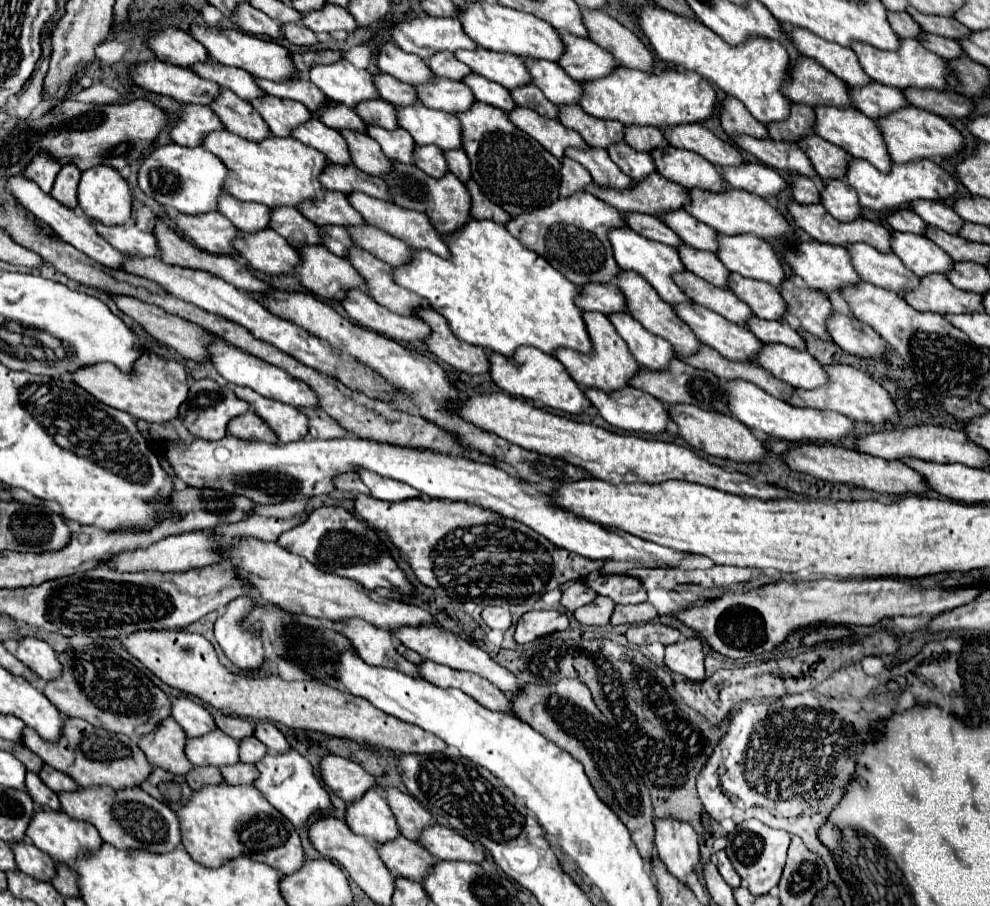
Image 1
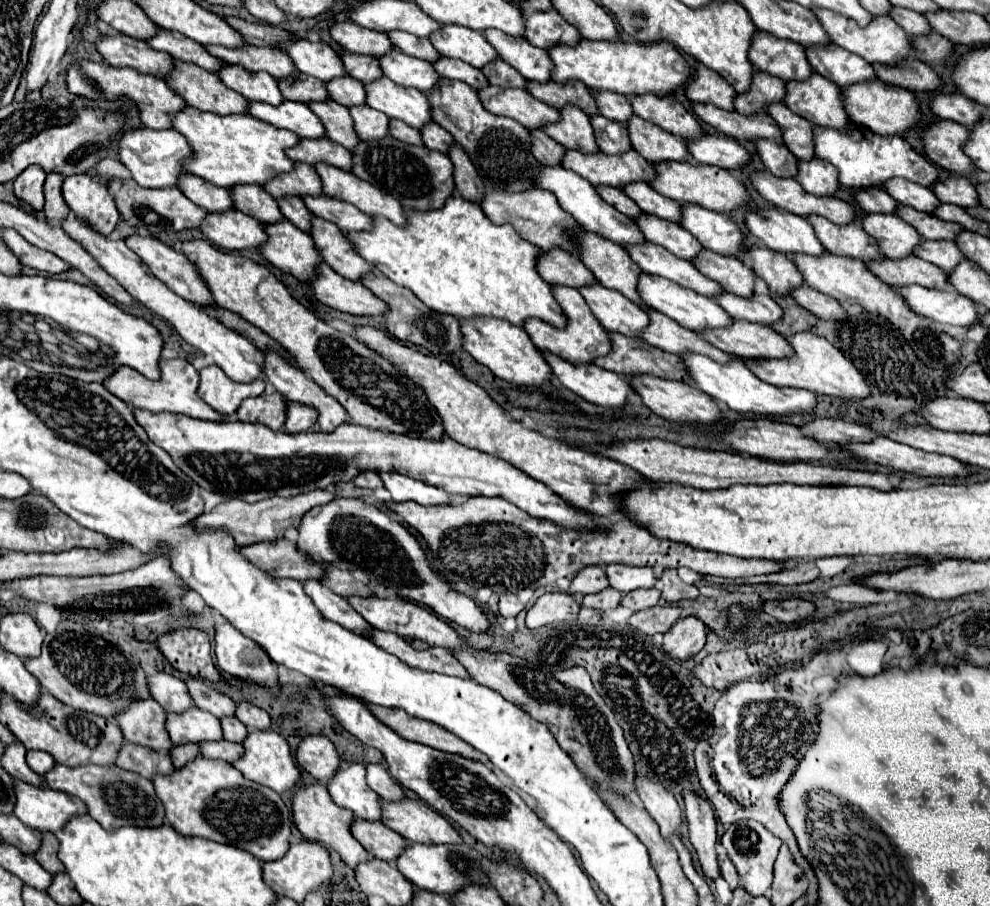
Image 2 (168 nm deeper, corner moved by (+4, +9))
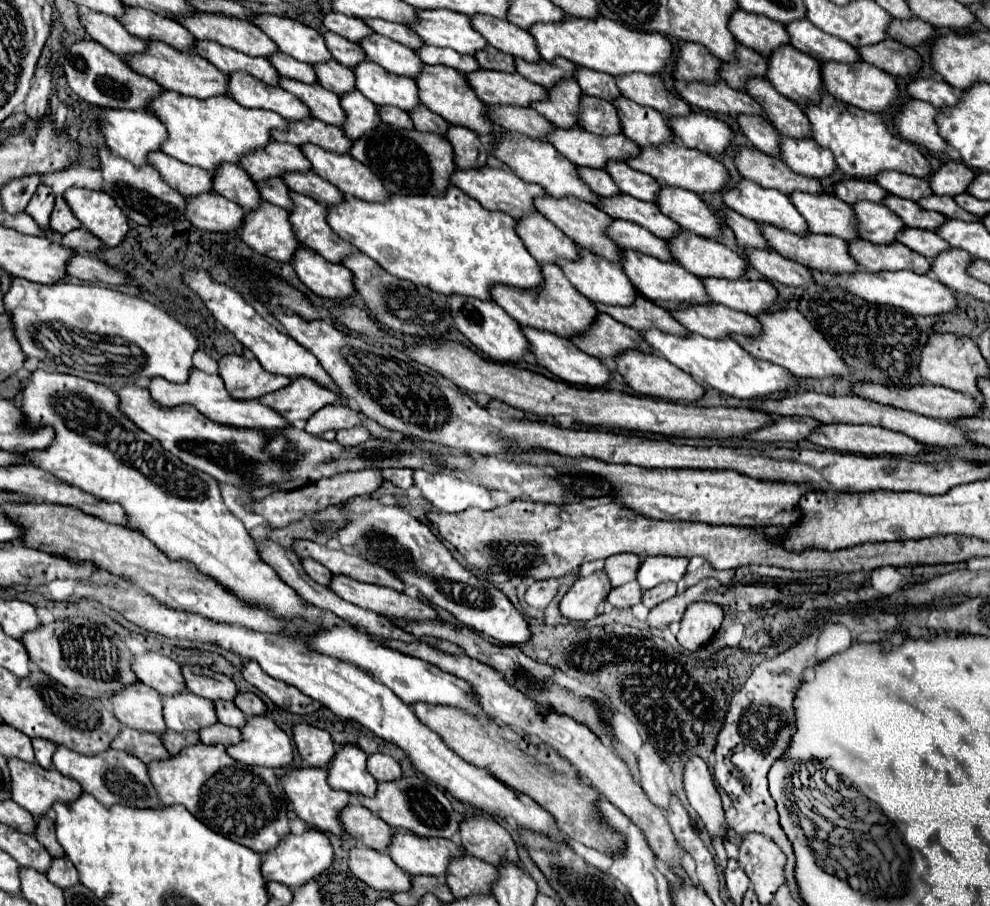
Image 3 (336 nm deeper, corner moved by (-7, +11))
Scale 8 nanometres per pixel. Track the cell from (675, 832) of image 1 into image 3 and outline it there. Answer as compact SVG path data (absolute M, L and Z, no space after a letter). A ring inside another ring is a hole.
M642 745L640 753L638 753L638 769L642 773L642 789L646 791L648 799L658 805L658 807L668 807L670 801L670 787L666 781L668 775L668 765L664 763L664 759L656 753L656 749L652 749L652 745Z

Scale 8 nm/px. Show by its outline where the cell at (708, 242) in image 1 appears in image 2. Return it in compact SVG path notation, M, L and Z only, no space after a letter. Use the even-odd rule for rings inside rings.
M631 183L623 189L645 213L655 215L659 219L671 221L671 223L679 223L681 221L681 207L683 203L677 203L673 199L667 199L663 195L659 195L657 191L653 191L651 185L647 183Z

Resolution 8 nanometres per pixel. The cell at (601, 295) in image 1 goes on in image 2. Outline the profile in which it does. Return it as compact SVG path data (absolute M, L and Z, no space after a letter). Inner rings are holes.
M563 249L543 253L537 263L537 271L549 285L565 285L575 289L597 285L595 275L581 263L581 259L571 257Z

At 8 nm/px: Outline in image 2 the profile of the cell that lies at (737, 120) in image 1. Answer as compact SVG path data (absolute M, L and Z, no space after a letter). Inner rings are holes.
M697 65L697 71L695 71L691 81L693 83L687 85L687 97L693 103L711 103L711 105L721 107L725 111L735 109L733 99L737 93L715 71L709 71L707 67Z

